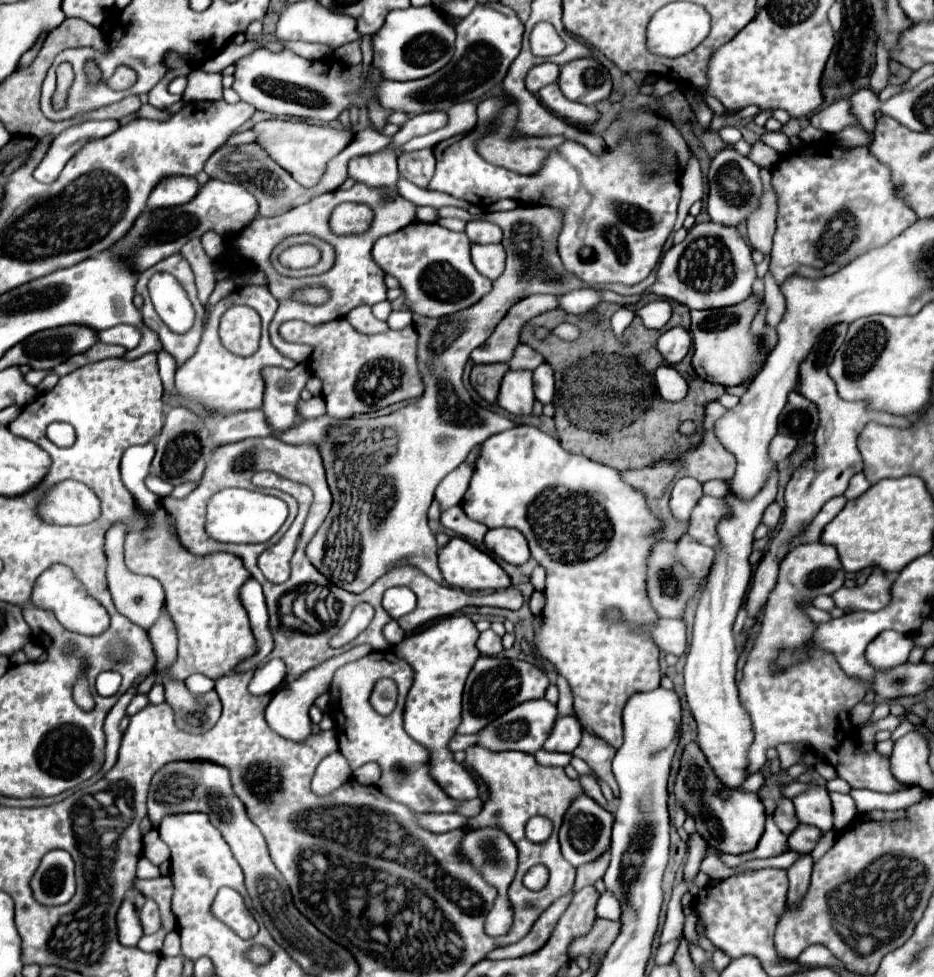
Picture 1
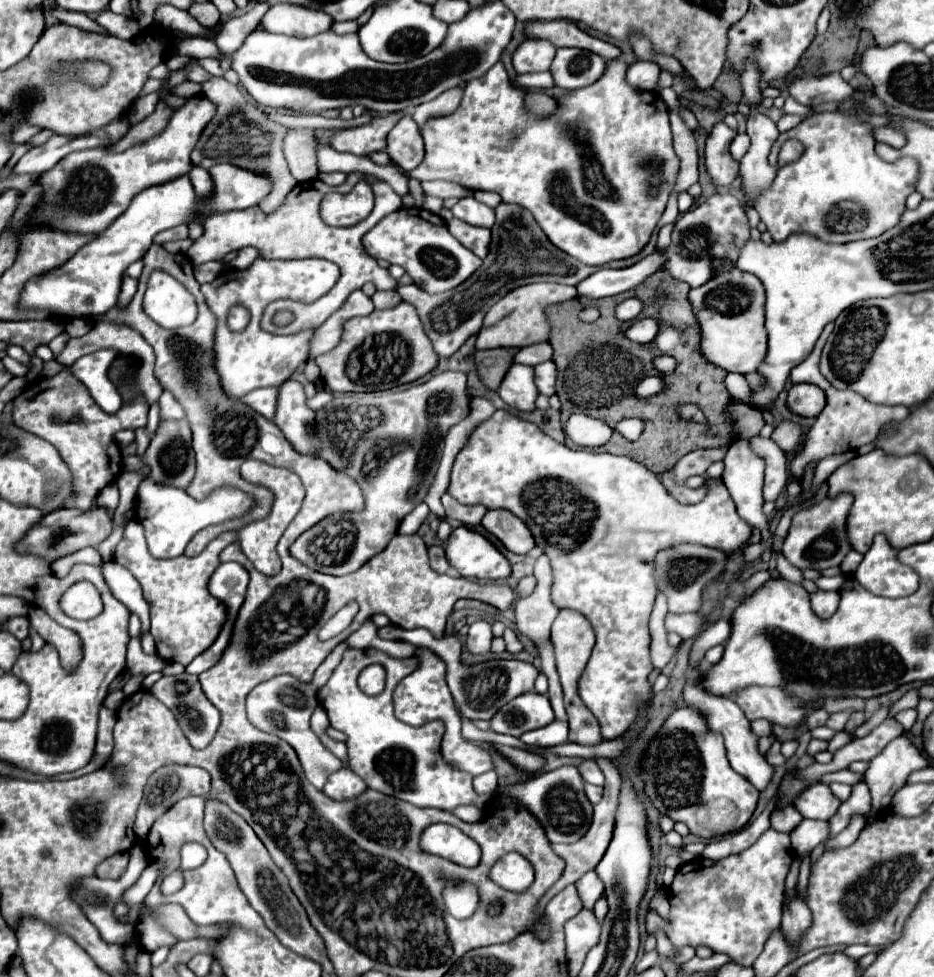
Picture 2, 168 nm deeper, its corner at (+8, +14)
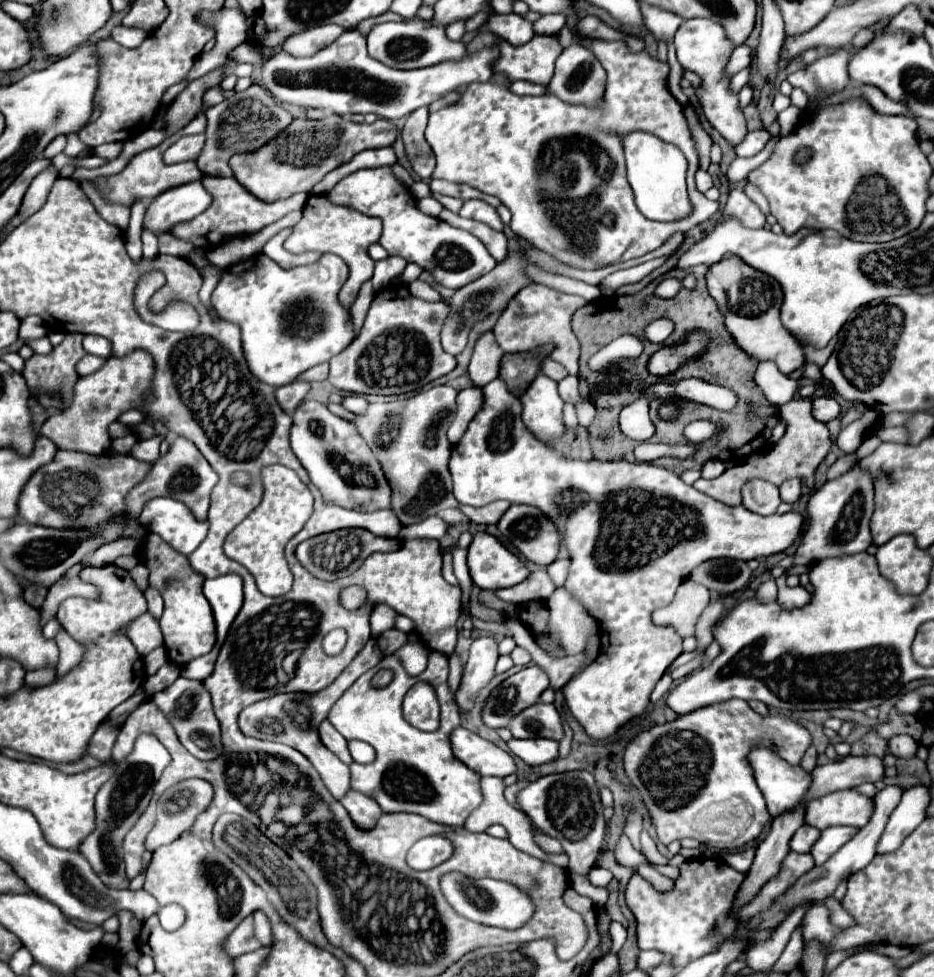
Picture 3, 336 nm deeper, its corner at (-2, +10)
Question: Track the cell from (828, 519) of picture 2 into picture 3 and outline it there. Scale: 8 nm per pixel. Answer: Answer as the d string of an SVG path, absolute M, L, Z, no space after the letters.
M854 466L848 474L842 474L826 482L808 500L808 508L806 508L808 524L806 524L806 532L800 538L792 566L816 564L826 558L852 556L864 552L872 544L872 536L868 528L872 512L874 512L874 488L868 472L862 472L858 466Z

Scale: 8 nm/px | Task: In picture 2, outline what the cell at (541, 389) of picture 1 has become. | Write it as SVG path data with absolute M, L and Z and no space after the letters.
M544 362L538 364L534 368L536 372L536 386L544 396L552 396L554 394L554 386L556 386L556 364L554 362Z

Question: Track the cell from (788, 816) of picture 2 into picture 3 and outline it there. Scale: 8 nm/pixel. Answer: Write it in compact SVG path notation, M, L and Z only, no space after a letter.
M802 824L802 826L796 830L796 834L792 836L790 848L792 848L794 852L810 852L810 848L812 848L812 844L816 842L818 836L820 836L820 830L818 830L818 828L814 828L814 826L810 826L810 824Z

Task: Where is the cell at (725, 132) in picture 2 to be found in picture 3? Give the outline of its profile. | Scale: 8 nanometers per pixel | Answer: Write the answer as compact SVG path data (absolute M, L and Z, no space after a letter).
M706 18L684 20L676 32L674 44L676 44L678 62L682 64L682 68L692 70L702 78L702 86L696 90L696 94L700 98L704 116L728 140L730 146L738 146L744 140L744 136L748 134L748 130L746 130L742 110L738 108L738 96L728 90L730 78L724 76L724 66L734 50L734 44L726 38L722 26L718 26L716 22L710 22Z

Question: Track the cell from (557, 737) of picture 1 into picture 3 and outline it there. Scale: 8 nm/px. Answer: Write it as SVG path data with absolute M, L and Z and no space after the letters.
M512 738L508 746L516 756L520 756L524 762L532 766L558 758L558 742L550 738L530 738L530 740Z

